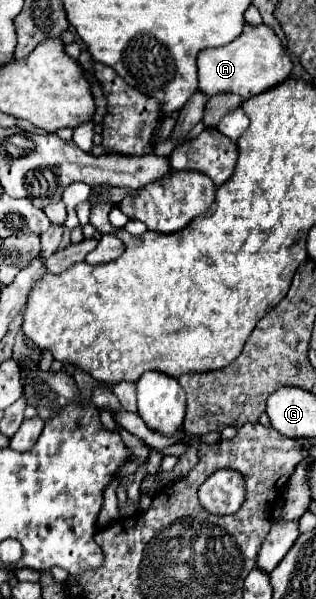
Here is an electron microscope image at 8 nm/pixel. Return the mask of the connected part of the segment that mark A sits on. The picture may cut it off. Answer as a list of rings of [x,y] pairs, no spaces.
[[[245,23],[241,35],[215,49],[203,49],[197,57],[197,73],[199,73],[199,91],[211,97],[211,93],[223,93],[231,91],[241,95],[241,99],[255,97],[275,83],[281,83],[291,73],[291,59],[283,53],[281,41],[275,35],[275,31],[261,23],[261,25],[249,25]]]

